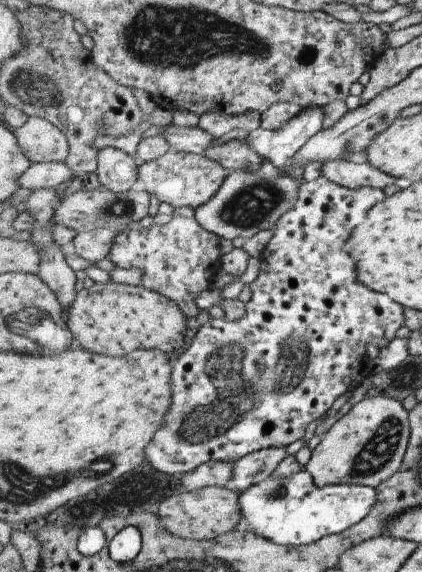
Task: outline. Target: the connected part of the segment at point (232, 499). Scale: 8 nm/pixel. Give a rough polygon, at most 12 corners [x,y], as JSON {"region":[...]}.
{"region":[[209,486],[165,499],[177,537],[211,540],[243,521],[241,493]]}

